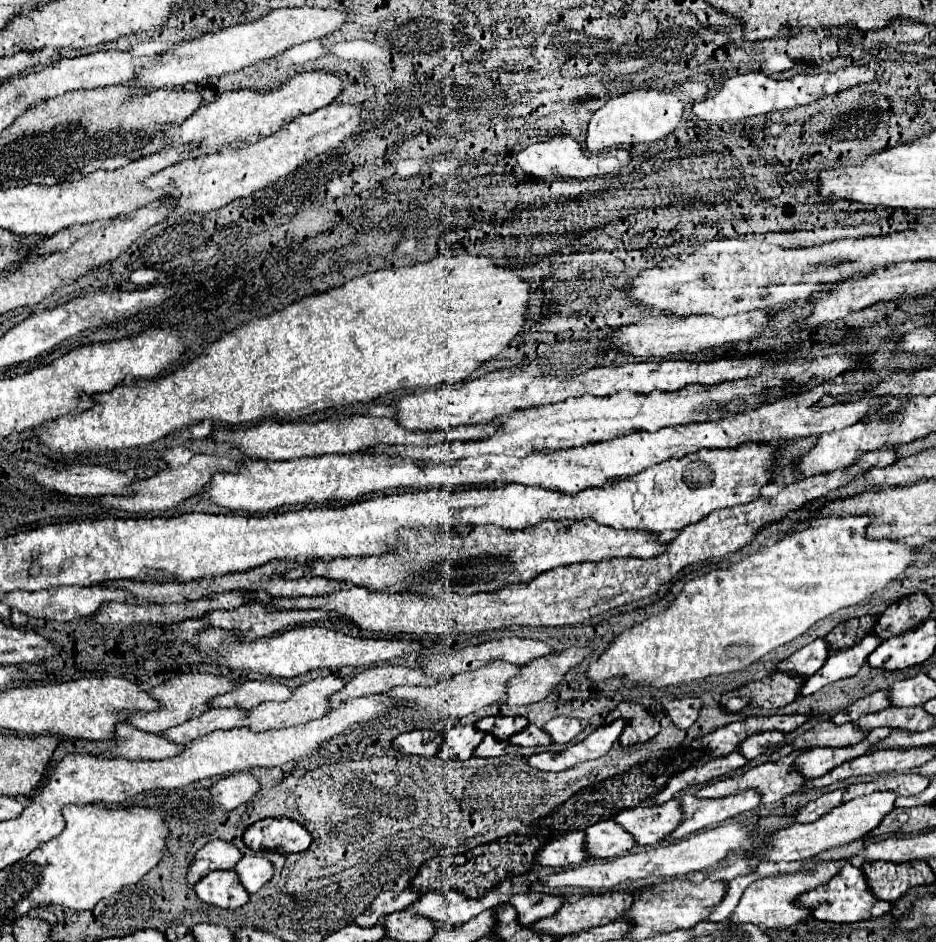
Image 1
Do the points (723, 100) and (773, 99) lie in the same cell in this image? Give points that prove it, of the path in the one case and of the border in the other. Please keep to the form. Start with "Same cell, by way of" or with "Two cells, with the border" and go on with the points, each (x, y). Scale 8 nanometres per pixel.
Same cell, by way of (747, 101)

